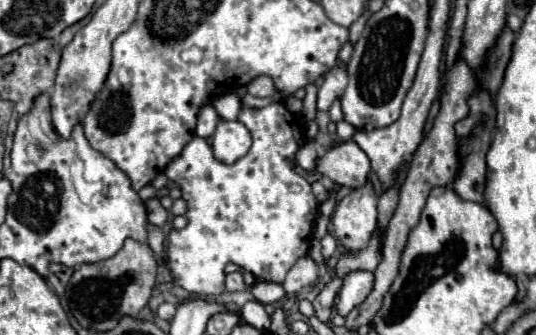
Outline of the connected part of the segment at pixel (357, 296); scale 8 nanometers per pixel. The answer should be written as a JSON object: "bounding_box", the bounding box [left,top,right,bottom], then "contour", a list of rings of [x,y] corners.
{"bounding_box":[335,271,373,317],"contour":[[[349,271],[343,277],[343,285],[339,291],[339,301],[335,309],[339,315],[347,317],[353,307],[357,307],[373,289],[373,273],[371,271]]]}

